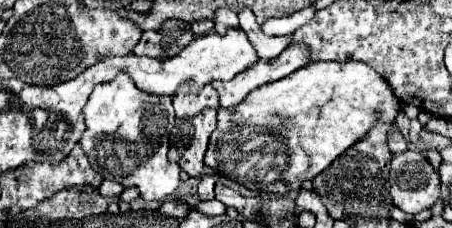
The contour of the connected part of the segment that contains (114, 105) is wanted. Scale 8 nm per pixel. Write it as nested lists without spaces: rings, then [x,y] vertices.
[[[118,74],[112,82],[98,84],[84,106],[86,130],[80,136],[80,148],[86,152],[90,166],[102,178],[116,180],[126,188],[136,186],[148,202],[164,200],[180,184],[180,168],[166,158],[168,136],[174,126],[172,96],[152,96],[140,92],[128,74]]]

